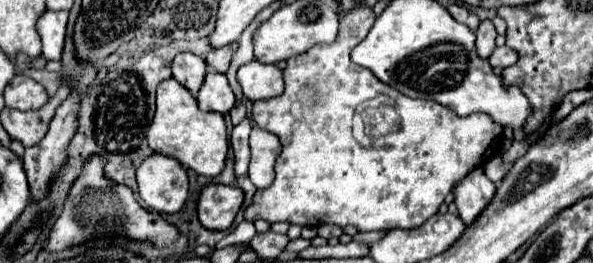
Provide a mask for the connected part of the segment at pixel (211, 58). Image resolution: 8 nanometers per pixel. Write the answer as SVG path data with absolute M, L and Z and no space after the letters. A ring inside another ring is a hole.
M231 42L227 46L221 46L221 48L213 48L211 52L207 52L205 56L205 62L209 68L213 68L215 72L221 72L225 74L227 68L229 68L229 62L231 62L231 56L235 54L235 50L239 48L239 42Z

